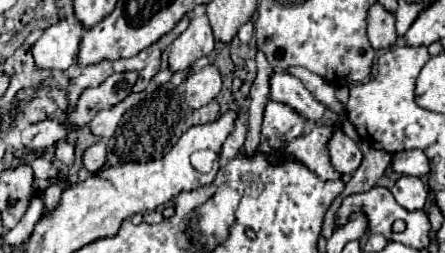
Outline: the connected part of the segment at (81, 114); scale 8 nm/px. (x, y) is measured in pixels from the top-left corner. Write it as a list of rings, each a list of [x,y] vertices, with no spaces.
[[[134,72],[114,74],[106,82],[102,82],[100,86],[86,88],[86,92],[82,92],[82,96],[76,104],[76,110],[68,112],[70,124],[72,126],[86,126],[98,110],[110,108],[110,104],[118,104],[118,100],[124,100],[130,94],[130,88],[136,78],[138,76],[134,76]]]

